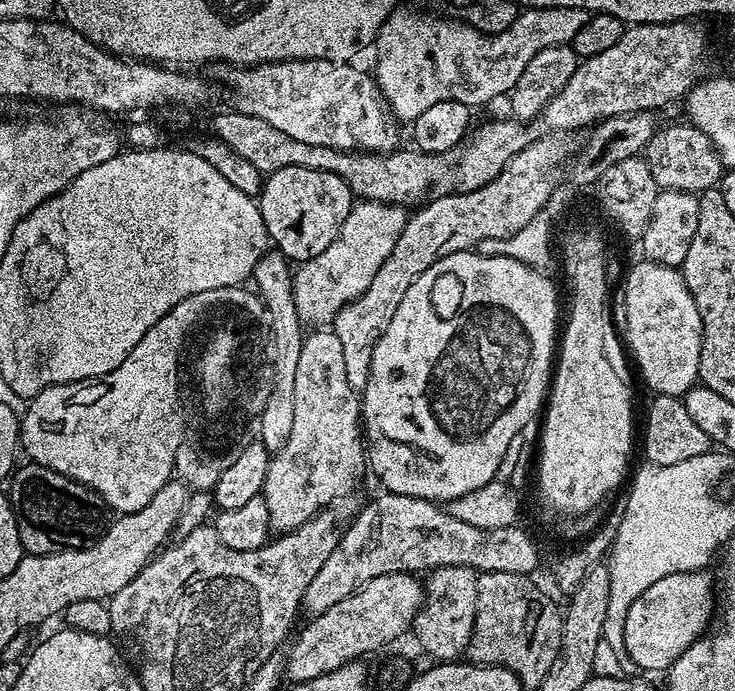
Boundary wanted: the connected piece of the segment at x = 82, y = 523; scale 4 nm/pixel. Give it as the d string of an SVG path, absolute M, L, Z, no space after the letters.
M40 464L25 465L13 471L6 495L14 510L20 545L27 555L69 552L87 548L102 539L110 523L110 509L96 491Z

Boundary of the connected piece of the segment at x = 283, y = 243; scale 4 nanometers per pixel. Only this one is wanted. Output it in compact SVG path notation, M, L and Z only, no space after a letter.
M282 166L282 170L264 176L258 203L274 248L289 262L303 262L322 254L334 242L342 222L346 222L346 214L350 214L354 197L350 186L338 174L306 170L306 166Z

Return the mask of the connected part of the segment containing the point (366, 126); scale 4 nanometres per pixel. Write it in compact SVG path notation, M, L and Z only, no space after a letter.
M270 60L255 66L232 66L224 80L232 87L232 100L235 111L245 112L262 118L298 138L298 142L310 142L312 146L330 146L343 152L391 152L397 147L392 132L388 129L389 113L384 97L376 87L375 79L355 68L355 63L338 60Z

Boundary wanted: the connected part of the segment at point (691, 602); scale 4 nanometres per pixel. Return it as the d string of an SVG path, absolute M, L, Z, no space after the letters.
M703 571L679 572L654 582L630 606L624 623L628 660L645 673L667 670L684 651L705 635L708 615L712 612L712 580Z

